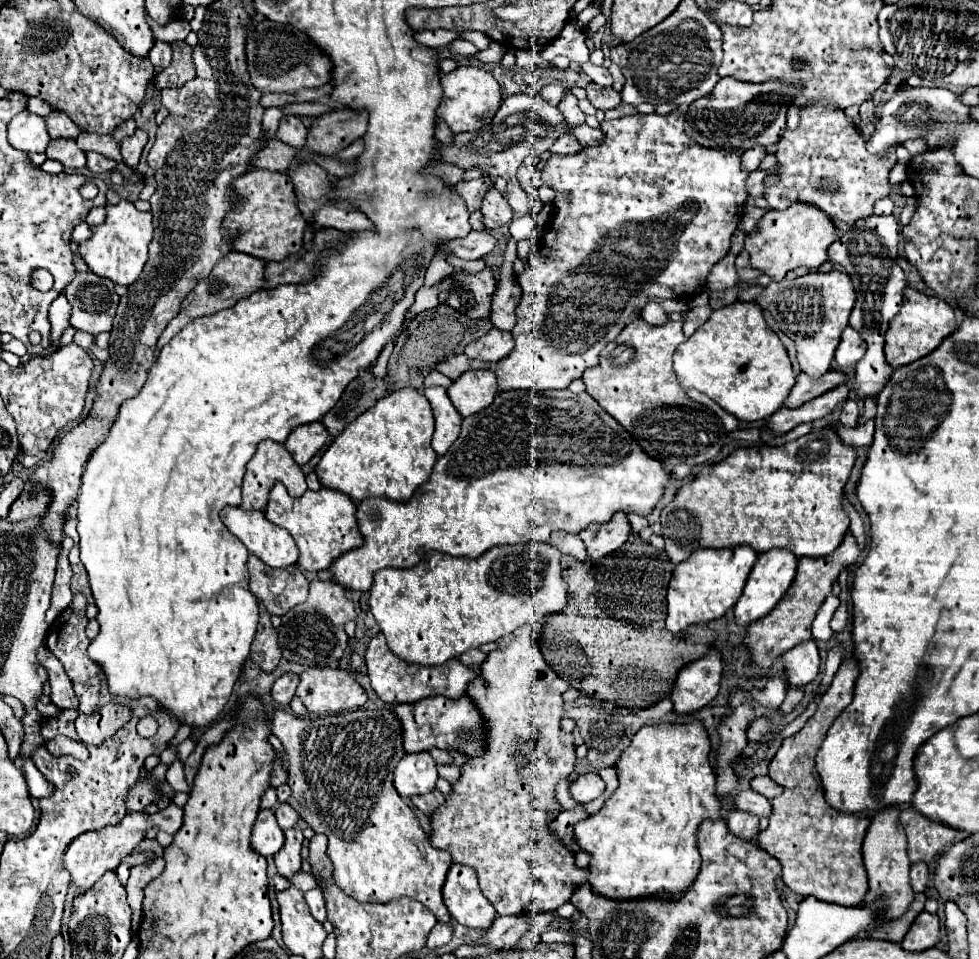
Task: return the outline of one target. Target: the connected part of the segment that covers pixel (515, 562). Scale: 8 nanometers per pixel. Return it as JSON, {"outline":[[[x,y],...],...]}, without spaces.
{"outline":[[[550,543],[502,545],[486,551],[478,559],[454,557],[442,551],[430,551],[410,569],[382,569],[374,575],[370,587],[370,611],[386,635],[388,647],[404,661],[432,667],[476,649],[484,643],[498,641],[522,625],[538,623],[546,613],[558,613],[566,607],[568,585],[560,571],[560,553]]]}

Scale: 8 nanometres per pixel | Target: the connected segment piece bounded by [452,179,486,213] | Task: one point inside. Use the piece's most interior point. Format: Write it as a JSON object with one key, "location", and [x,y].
{"location":[472,192]}

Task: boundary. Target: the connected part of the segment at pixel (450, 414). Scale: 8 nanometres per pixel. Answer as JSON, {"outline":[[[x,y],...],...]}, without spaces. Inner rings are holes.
{"outline":[[[426,387],[422,393],[430,401],[432,411],[434,411],[434,419],[436,419],[436,431],[432,437],[432,447],[438,455],[444,455],[448,451],[448,447],[460,435],[462,415],[452,405],[444,387]]]}

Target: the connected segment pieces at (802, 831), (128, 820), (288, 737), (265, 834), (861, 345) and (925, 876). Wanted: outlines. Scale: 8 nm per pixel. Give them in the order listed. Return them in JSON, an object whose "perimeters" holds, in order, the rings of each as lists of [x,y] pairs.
{"perimeters":[[[[852,655],[840,663],[840,669],[836,671],[834,681],[828,687],[826,695],[822,697],[816,713],[804,723],[804,727],[796,735],[786,737],[782,741],[778,753],[770,761],[768,775],[784,787],[784,793],[780,797],[772,799],[774,813],[770,817],[770,825],[766,831],[762,831],[758,835],[758,845],[782,863],[782,879],[794,893],[804,895],[804,897],[814,895],[822,901],[830,901],[830,903],[838,903],[838,905],[860,905],[868,893],[868,873],[862,863],[864,861],[862,859],[862,843],[866,837],[866,829],[870,825],[870,817],[868,817],[868,811],[838,813],[836,809],[830,809],[830,805],[826,805],[824,789],[822,789],[820,781],[816,779],[818,773],[816,773],[814,759],[816,759],[816,753],[818,753],[830,725],[842,713],[842,709],[846,709],[850,705],[856,679],[858,679],[858,659]]],[[[172,803],[170,807],[166,807],[154,815],[148,815],[146,811],[136,811],[136,813],[128,813],[118,825],[106,825],[102,829],[82,833],[82,837],[76,837],[74,841],[70,841],[70,845],[66,847],[66,853],[64,853],[64,865],[72,877],[72,885],[76,885],[78,893],[86,893],[86,889],[92,889],[106,871],[116,869],[120,865],[120,861],[124,857],[128,857],[140,845],[140,841],[146,837],[148,829],[156,827],[160,831],[174,835],[182,827],[182,815],[184,815],[182,809]]],[[[358,709],[358,711],[352,711],[352,713],[340,713],[340,715],[330,715],[330,717],[294,717],[292,713],[286,713],[286,711],[276,711],[274,713],[274,719],[272,719],[272,733],[282,741],[284,749],[288,751],[290,755],[290,771],[288,771],[288,785],[292,787],[292,795],[288,799],[288,803],[296,805],[296,809],[300,811],[300,817],[316,831],[316,833],[324,833],[328,837],[328,855],[334,863],[334,879],[338,883],[340,889],[344,889],[348,895],[352,895],[354,899],[358,901],[390,901],[390,899],[396,899],[396,897],[412,897],[416,901],[420,901],[422,905],[426,905],[436,917],[438,921],[450,921],[450,913],[446,909],[446,905],[442,903],[442,885],[444,885],[444,879],[446,879],[446,873],[452,865],[452,857],[450,853],[446,851],[438,851],[430,845],[430,839],[426,837],[424,829],[420,827],[420,821],[418,817],[414,815],[414,811],[402,801],[402,797],[398,795],[398,791],[394,789],[394,765],[398,765],[398,761],[406,755],[404,751],[404,745],[402,745],[402,725],[396,717],[396,713],[392,709]]],[[[262,809],[258,813],[258,819],[254,823],[254,833],[252,833],[252,847],[260,855],[274,855],[282,849],[286,837],[280,825],[274,821],[274,811],[272,809]]],[[[846,327],[840,339],[840,345],[836,349],[836,363],[840,367],[856,365],[856,361],[864,357],[864,349],[866,349],[866,343],[862,341],[860,333],[852,327]]],[[[914,863],[912,871],[910,871],[910,885],[912,885],[914,893],[922,893],[928,885],[928,879],[930,879],[928,865],[926,863]]]]}

